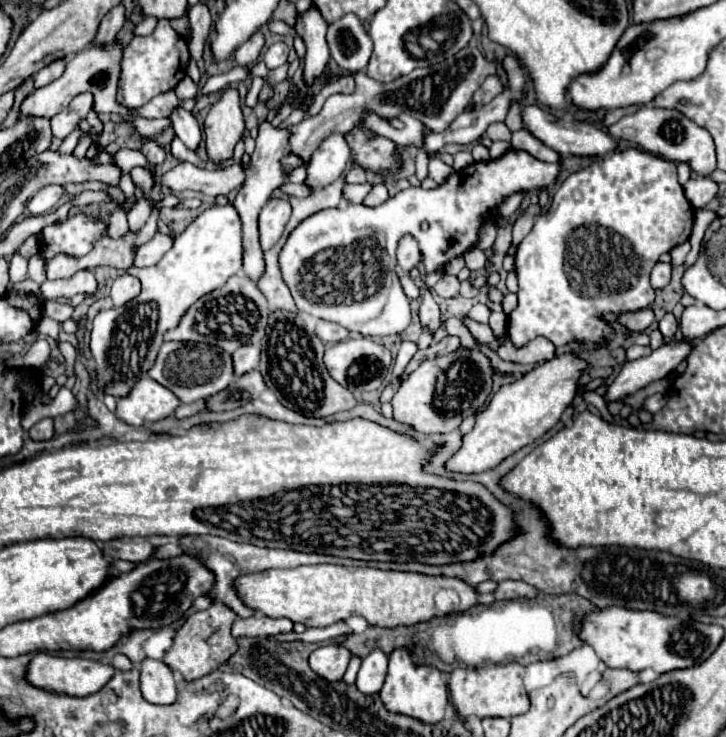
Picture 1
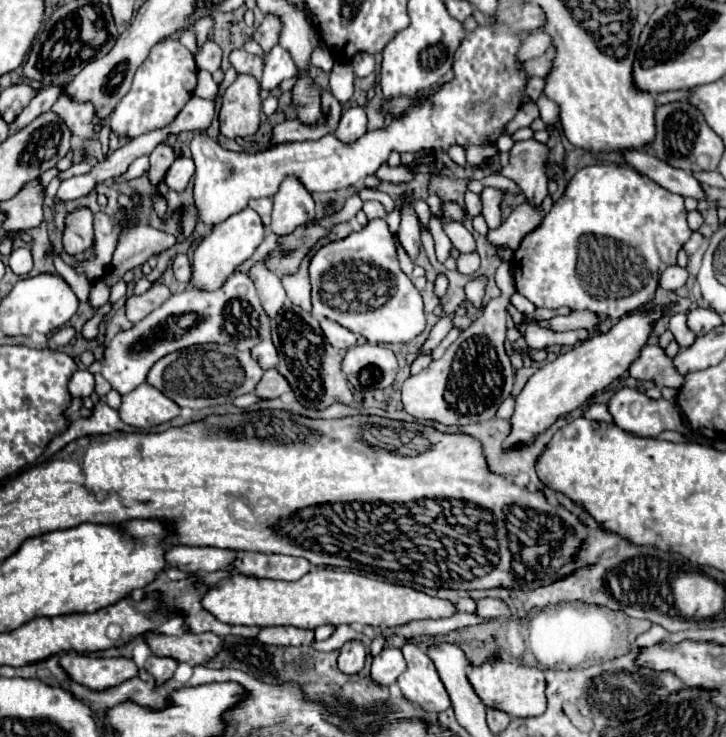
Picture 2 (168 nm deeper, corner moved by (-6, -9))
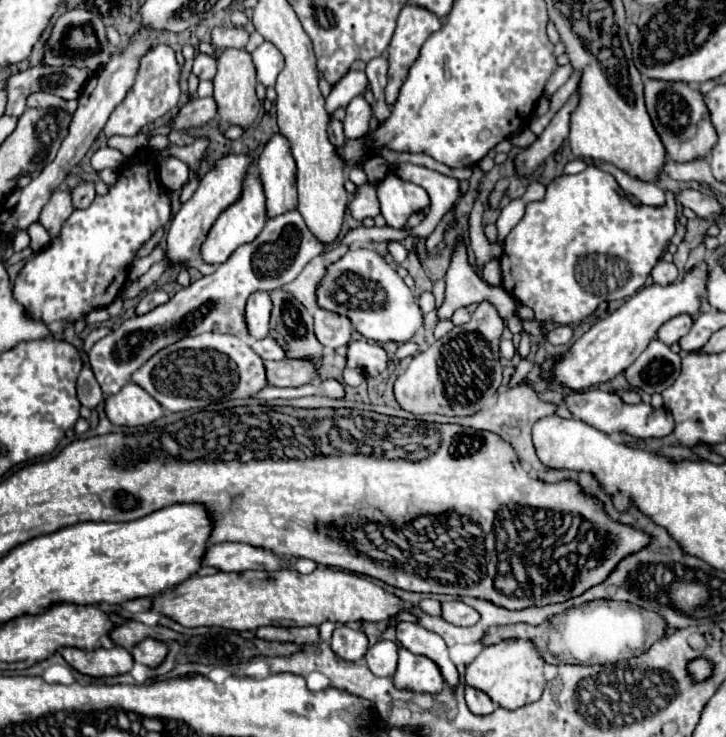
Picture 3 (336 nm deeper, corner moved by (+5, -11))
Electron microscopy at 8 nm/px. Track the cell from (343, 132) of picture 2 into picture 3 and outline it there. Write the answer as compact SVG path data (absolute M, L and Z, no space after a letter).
M363 96L353 98L351 104L347 106L347 116L343 122L345 136L347 138L361 138L369 130L371 118L373 118L371 104Z

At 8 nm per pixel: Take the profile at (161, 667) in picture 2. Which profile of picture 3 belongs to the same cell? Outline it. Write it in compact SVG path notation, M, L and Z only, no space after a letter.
M145 638L145 640L141 640L139 644L133 646L131 654L133 654L135 662L157 668L167 656L167 644L157 640L157 638Z

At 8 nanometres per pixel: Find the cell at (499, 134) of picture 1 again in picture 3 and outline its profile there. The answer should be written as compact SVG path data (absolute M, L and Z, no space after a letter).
M523 128L523 130L519 130L519 132L515 132L515 134L511 136L513 146L529 146L529 144L533 144L535 140L537 140L537 136L535 136L529 128Z

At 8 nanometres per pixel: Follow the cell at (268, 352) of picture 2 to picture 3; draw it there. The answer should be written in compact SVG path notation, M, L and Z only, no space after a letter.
M267 336L265 340L255 340L253 350L263 358L263 360L283 360L285 350L275 342L275 338Z

